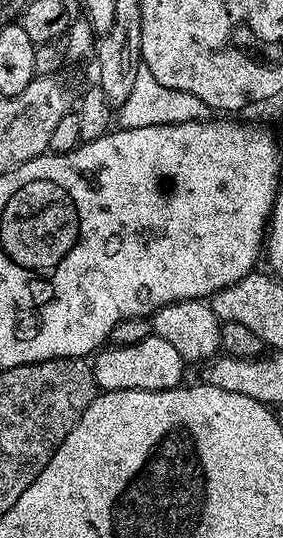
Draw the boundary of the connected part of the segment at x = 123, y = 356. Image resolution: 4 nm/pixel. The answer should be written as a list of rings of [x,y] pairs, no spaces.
[[[154,336],[141,339],[139,343],[128,346],[108,345],[100,349],[93,358],[93,369],[95,372],[95,385],[100,391],[108,390],[174,390],[176,386],[184,381],[183,369],[185,363],[181,352],[169,344],[169,340],[161,340]]]

